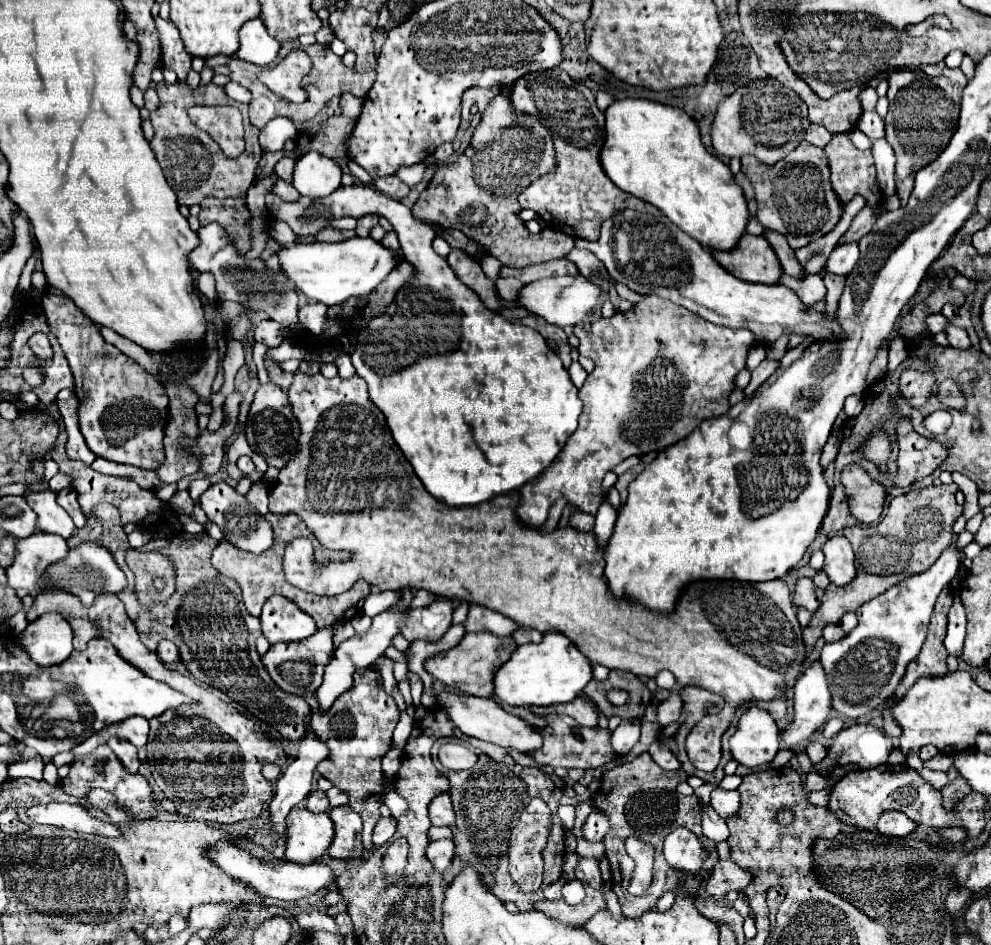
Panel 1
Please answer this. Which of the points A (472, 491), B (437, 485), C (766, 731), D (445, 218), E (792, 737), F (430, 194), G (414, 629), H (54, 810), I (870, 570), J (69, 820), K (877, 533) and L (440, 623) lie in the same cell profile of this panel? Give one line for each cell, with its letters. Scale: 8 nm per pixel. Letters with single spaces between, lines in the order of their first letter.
A B
C
D F
E
G L
H J
I K

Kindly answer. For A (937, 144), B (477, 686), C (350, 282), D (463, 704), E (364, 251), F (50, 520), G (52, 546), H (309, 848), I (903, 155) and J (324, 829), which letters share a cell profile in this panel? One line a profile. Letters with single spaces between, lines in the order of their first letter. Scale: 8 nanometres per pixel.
A I
B
C E
D
F
G
H J

